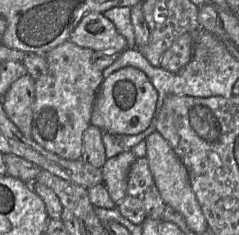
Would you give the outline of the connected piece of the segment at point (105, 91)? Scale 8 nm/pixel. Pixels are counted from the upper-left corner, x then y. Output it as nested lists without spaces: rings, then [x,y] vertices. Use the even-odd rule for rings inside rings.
[[[122,68],[107,77],[93,105],[91,125],[112,135],[137,135],[145,131],[155,115],[158,92],[144,72]]]

